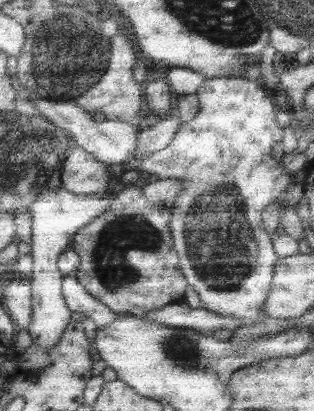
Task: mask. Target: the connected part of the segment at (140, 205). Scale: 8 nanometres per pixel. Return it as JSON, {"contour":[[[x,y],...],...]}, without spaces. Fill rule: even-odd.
{"contour":[[[128,185],[112,198],[102,215],[82,227],[71,240],[70,248],[78,257],[80,264],[74,277],[83,287],[106,305],[110,311],[121,315],[142,317],[150,311],[184,302],[185,292],[189,285],[180,272],[178,253],[173,249],[169,224],[171,210],[164,205],[152,204],[138,187]]]}

